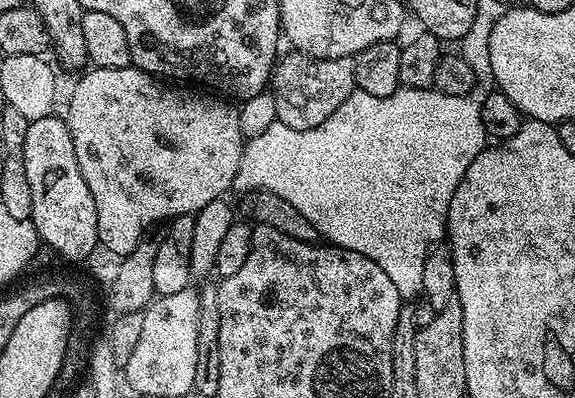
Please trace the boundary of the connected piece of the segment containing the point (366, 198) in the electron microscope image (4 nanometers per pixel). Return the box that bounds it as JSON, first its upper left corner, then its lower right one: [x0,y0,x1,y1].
[234,86,489,297]

